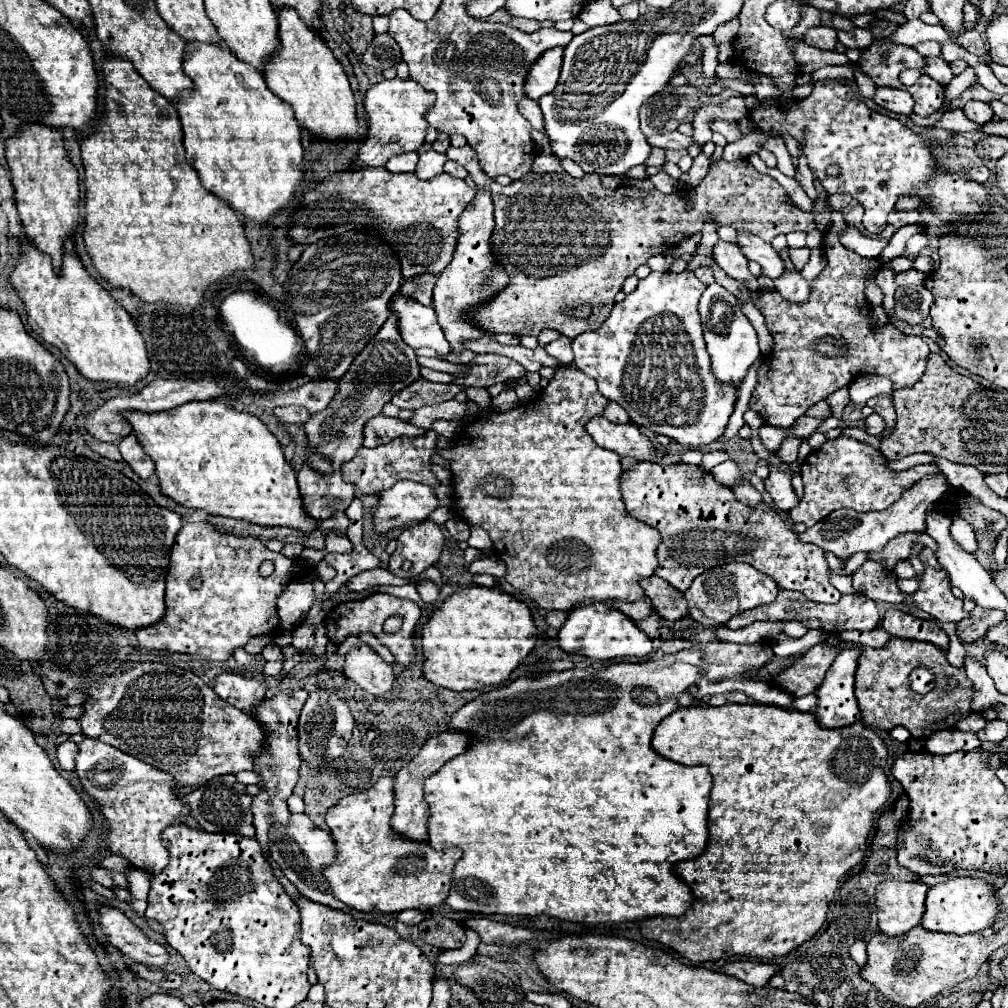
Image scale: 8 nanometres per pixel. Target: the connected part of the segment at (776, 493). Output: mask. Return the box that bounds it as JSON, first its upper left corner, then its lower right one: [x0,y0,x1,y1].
[765,462,799,512]

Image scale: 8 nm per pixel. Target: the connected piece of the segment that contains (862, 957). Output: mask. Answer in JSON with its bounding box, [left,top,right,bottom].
[851,942,867,968]

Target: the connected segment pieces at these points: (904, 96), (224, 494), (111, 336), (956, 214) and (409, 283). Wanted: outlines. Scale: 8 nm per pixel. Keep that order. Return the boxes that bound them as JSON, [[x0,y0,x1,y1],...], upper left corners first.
[[873,88,913,116],[125,400,319,532],[9,246,149,386],[749,80,989,234],[399,274,437,306]]

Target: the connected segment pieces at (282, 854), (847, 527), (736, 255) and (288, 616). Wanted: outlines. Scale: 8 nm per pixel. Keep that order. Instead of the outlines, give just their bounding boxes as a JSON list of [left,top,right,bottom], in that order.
[[269,814,359,916],[799,476,949,562],[713,240,759,290],[277,580,315,630]]

